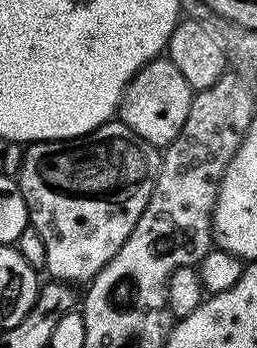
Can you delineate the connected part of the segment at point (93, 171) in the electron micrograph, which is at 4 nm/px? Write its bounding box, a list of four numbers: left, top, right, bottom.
[19,119,162,283]

